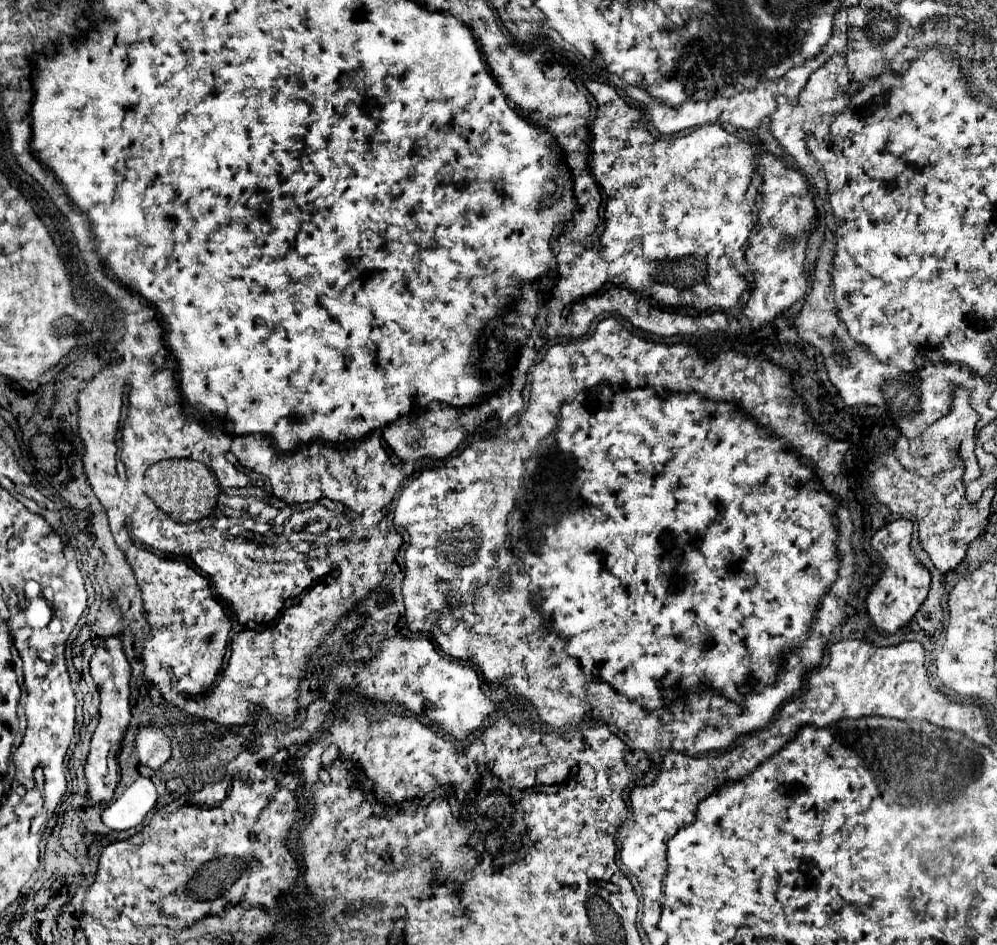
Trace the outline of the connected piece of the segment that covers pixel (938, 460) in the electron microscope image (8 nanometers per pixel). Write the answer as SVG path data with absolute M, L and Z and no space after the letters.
M955 389L955 401L953 401L953 407L951 407L951 413L941 417L939 421L935 421L923 435L923 447L919 449L919 455L917 459L913 459L909 453L897 453L901 463L911 469L913 473L917 475L937 475L941 471L949 471L957 465L965 467L965 473L961 477L963 485L971 483L973 479L977 479L981 475L981 469L977 465L977 459L975 459L975 423L979 421L979 415L977 411L969 405L969 393L967 389Z

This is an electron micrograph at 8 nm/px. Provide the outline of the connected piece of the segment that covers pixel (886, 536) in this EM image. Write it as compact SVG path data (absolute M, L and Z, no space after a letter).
M897 519L897 521L883 525L871 537L871 547L883 555L887 569L881 575L881 579L875 583L871 593L867 595L867 613L875 629L885 635L895 633L899 627L907 625L929 593L931 575L911 553L911 547L909 547L911 531L913 531L913 523L909 519Z

